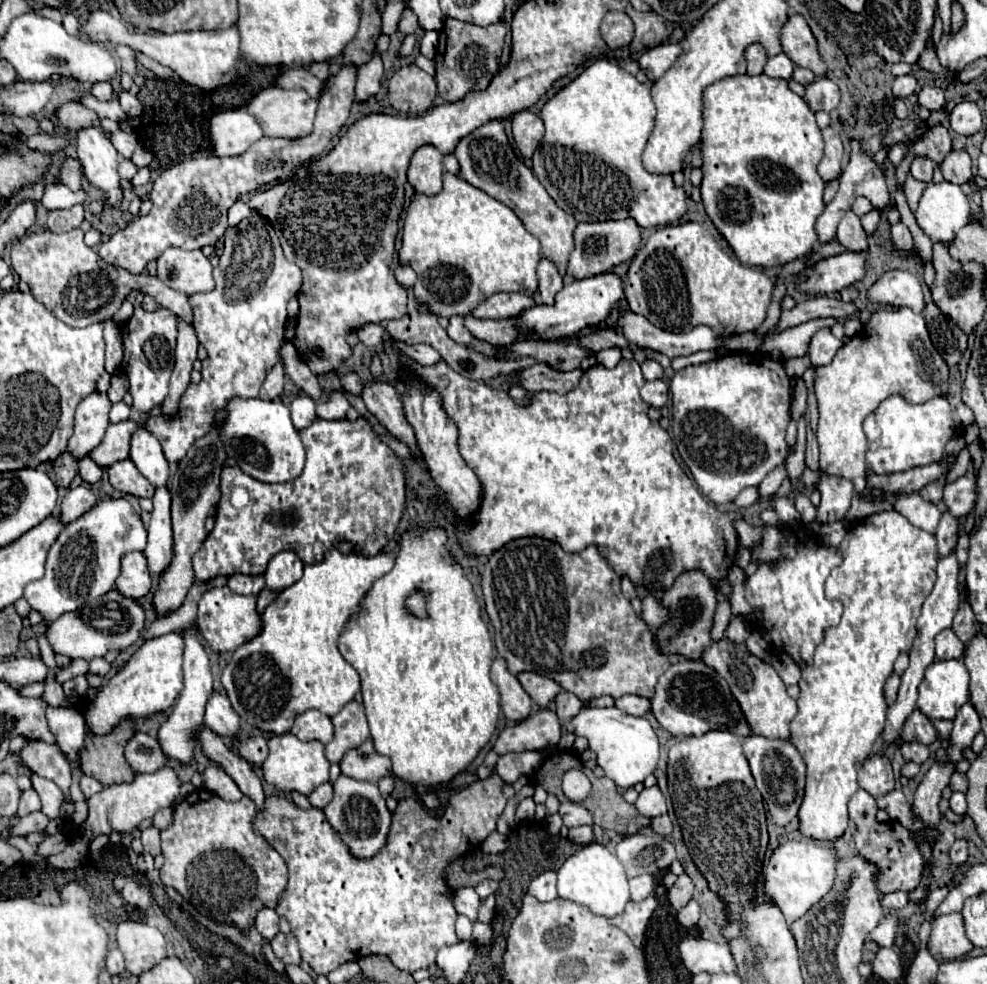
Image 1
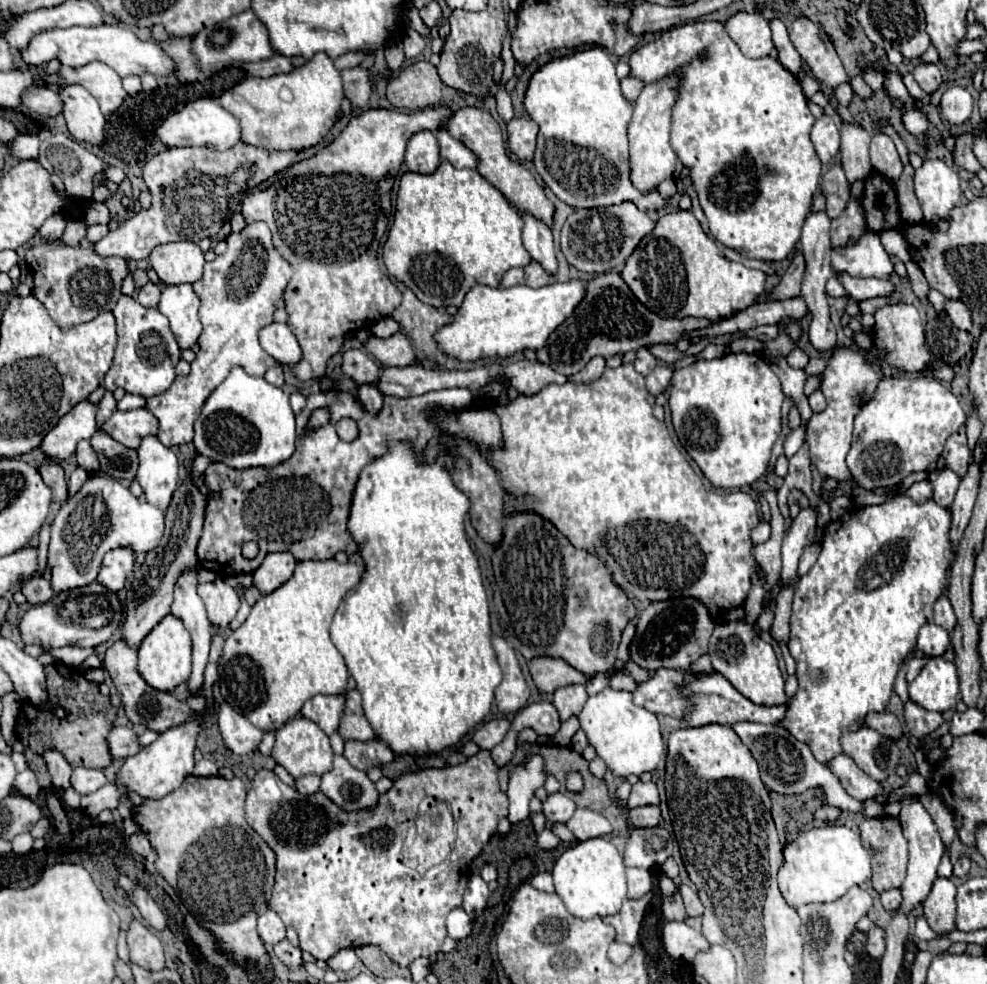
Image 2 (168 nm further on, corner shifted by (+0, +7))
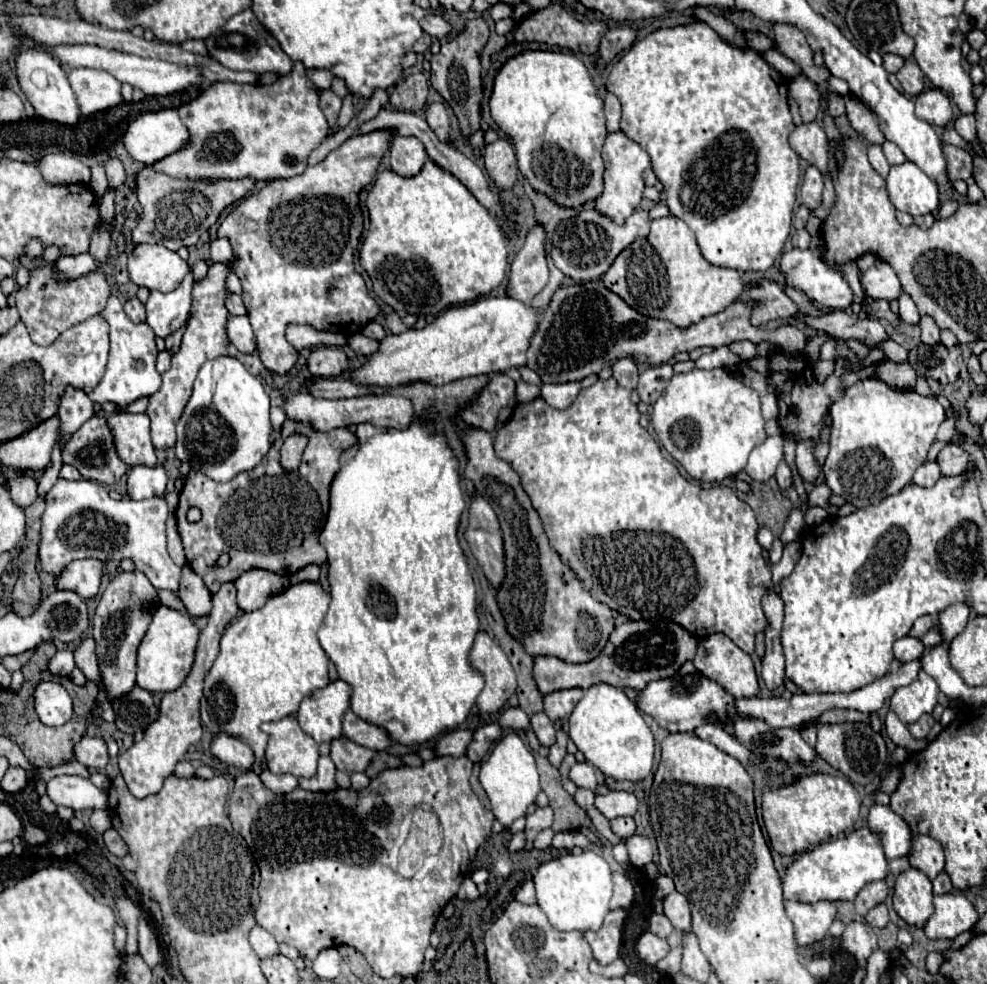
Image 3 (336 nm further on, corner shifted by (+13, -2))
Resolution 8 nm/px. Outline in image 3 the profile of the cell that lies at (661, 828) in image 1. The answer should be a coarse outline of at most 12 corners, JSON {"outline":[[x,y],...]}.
{"outline":[[633,817],[611,819],[611,831],[623,839],[635,833]]}

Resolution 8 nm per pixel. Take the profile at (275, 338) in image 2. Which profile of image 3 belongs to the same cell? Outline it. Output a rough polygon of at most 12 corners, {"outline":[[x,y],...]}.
{"outline":[[231,315],[229,341],[245,353],[257,347],[247,315]]}

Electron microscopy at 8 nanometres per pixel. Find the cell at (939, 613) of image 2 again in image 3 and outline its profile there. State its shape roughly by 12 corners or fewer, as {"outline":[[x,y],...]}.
{"outline":[[923,615],[909,631],[911,637],[923,637],[933,627],[933,617]]}

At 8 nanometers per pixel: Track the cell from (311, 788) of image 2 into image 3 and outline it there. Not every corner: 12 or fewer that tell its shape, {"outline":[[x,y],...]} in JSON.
{"outline":[[261,771],[261,781],[273,793],[289,793],[297,787],[297,777]]}

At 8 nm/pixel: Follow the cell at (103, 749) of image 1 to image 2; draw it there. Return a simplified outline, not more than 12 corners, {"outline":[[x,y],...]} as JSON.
{"outline":[[44,668],[58,720],[22,702],[16,734],[70,766],[108,768],[118,718],[76,668]]}

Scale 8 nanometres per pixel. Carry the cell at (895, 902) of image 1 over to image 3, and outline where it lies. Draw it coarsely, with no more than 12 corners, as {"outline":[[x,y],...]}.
{"outline":[[881,903],[865,915],[871,927],[885,927],[889,923],[887,907]]}

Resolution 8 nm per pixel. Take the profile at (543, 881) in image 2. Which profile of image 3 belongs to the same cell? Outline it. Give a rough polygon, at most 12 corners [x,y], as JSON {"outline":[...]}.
{"outline":[[525,881],[515,899],[525,905],[535,905],[533,881]]}

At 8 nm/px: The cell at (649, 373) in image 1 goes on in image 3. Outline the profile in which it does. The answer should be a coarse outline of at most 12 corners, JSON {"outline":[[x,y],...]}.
{"outline":[[619,359],[613,365],[613,377],[621,387],[637,387],[633,359]]}

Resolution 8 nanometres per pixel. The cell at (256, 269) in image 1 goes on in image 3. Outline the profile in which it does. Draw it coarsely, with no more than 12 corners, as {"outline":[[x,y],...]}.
{"outline":[[213,263],[193,287],[193,309],[147,415],[155,449],[175,445],[175,423],[205,359],[261,359],[227,341],[225,279]]}

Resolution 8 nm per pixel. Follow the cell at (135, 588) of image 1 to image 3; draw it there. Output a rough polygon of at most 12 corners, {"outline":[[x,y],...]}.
{"outline":[[99,559],[71,561],[55,587],[95,597],[103,577]]}

